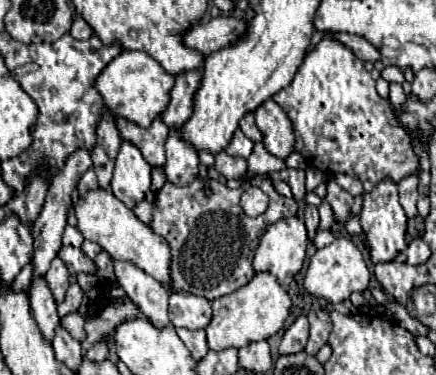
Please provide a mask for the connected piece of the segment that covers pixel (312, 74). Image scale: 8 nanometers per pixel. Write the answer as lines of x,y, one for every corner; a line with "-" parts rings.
329,35
307,53
291,85
275,93
273,101
293,123
297,153
321,171
339,171
371,183
391,177
397,183
419,169
409,135
391,113
389,101
377,95
375,79
363,61

